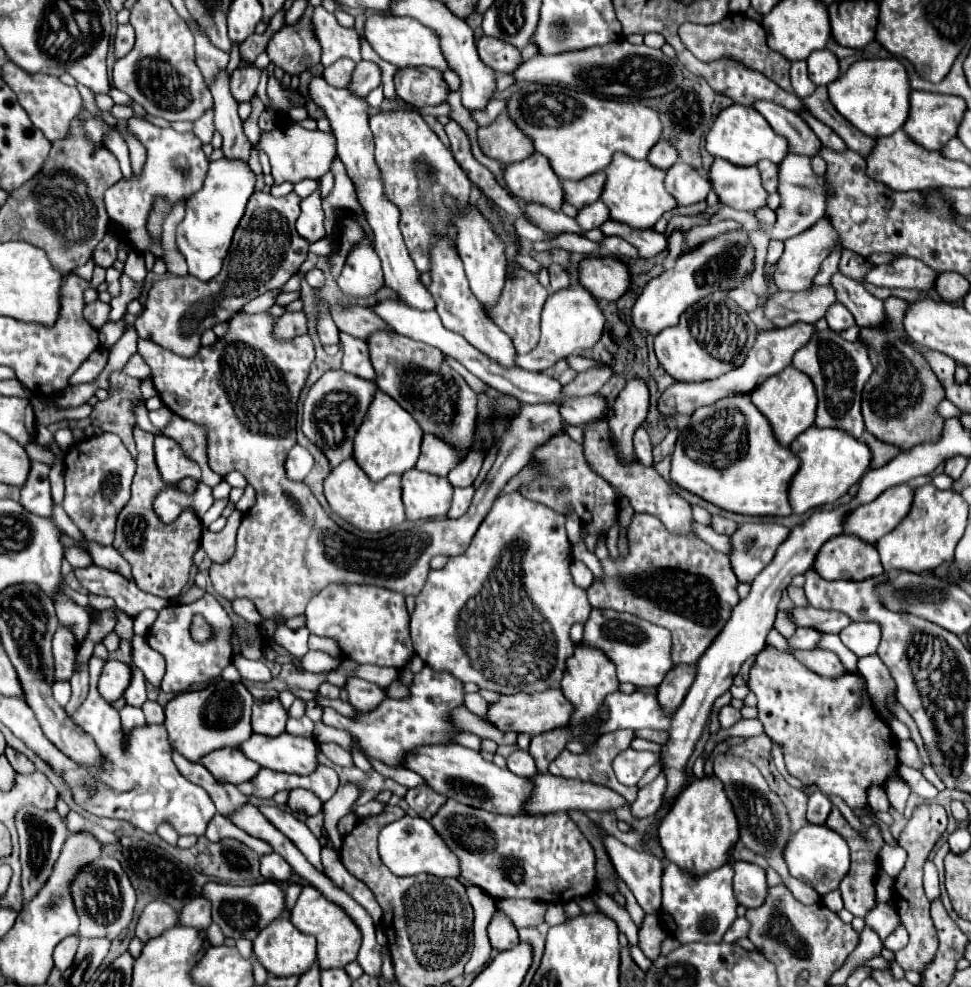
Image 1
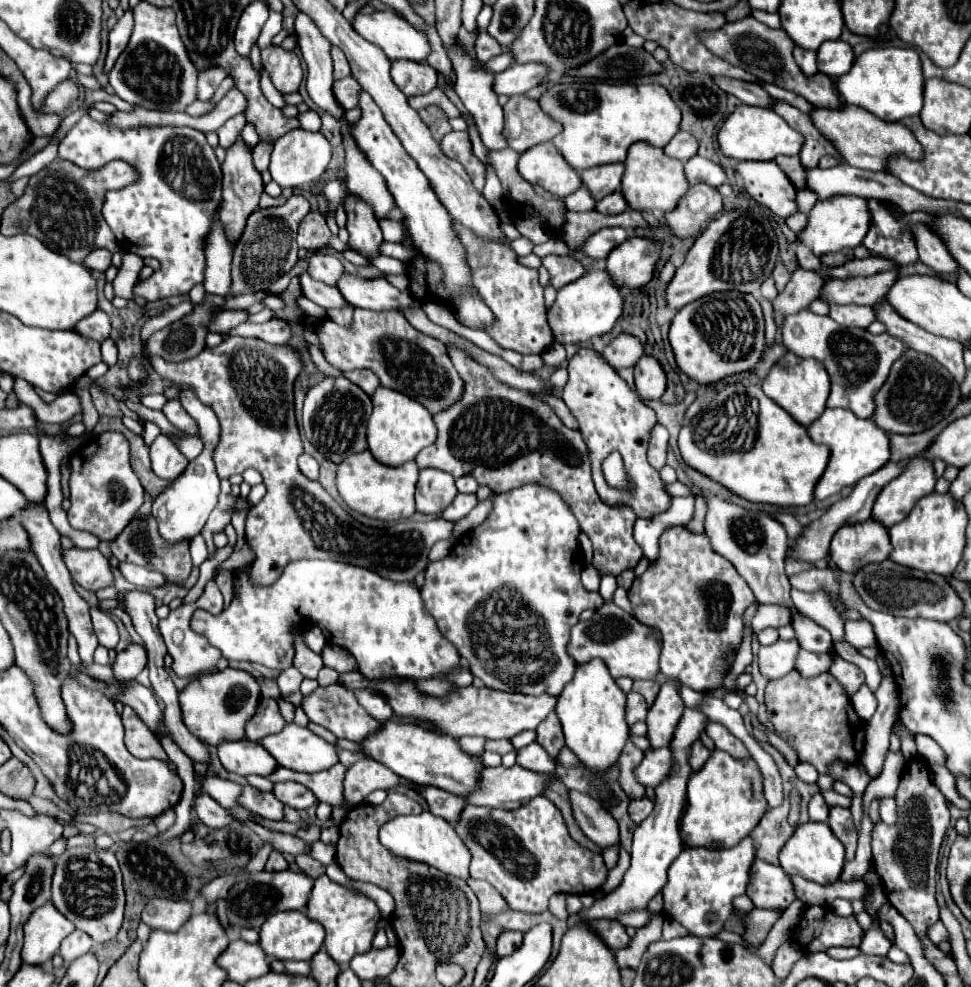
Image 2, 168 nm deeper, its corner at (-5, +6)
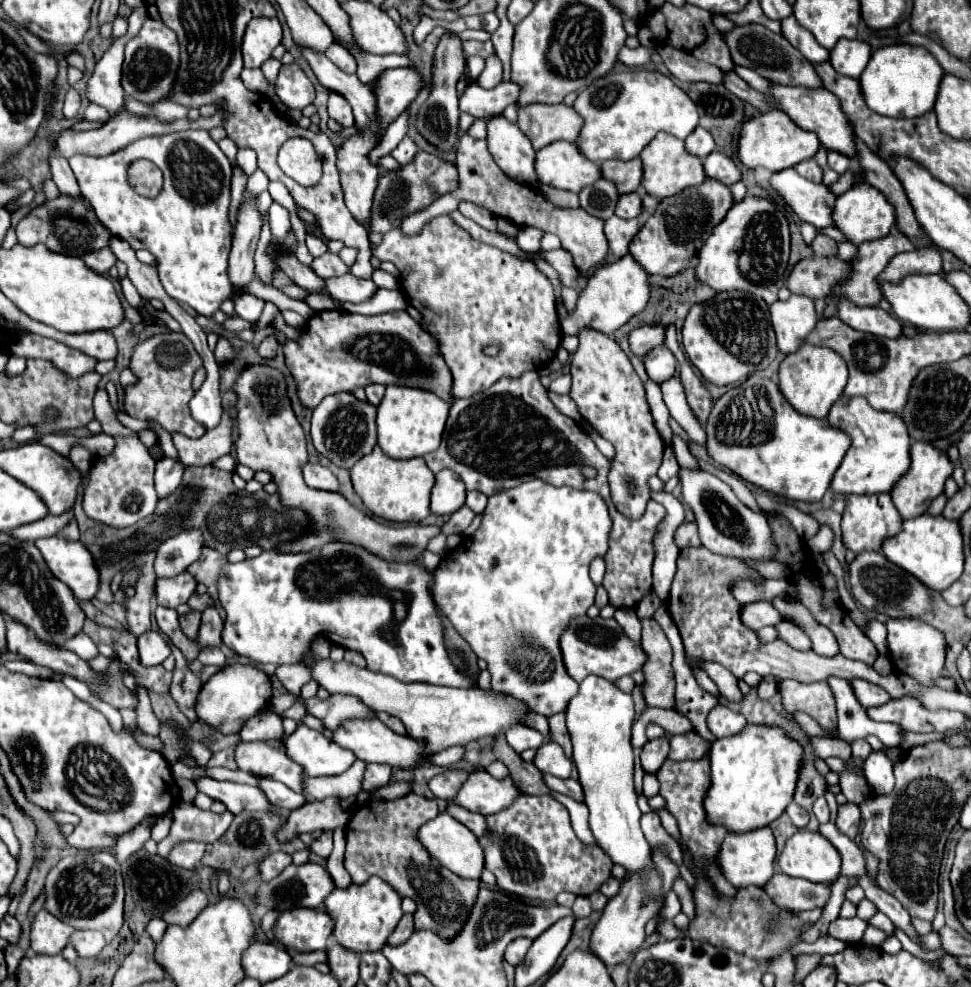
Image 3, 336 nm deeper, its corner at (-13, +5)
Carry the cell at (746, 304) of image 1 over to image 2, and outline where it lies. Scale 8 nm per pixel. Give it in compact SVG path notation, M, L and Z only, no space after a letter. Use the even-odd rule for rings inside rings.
M804 309L796 315L788 315L788 319L784 319L782 333L784 333L782 343L788 347L788 351L804 359L812 357L826 367L830 375L830 383L832 383L832 391L826 405L830 409L842 407L842 409L854 411L858 417L864 417L864 419L872 417L874 395L882 387L884 379L888 377L892 363L908 349L906 343L902 343L900 339L888 333L872 335L866 329L840 327L830 317L820 317L812 313L810 309Z

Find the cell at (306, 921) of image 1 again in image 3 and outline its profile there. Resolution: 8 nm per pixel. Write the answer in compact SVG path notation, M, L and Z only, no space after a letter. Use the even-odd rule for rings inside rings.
M372 876L366 884L350 888L334 888L334 892L324 902L326 912L334 920L334 938L340 946L354 952L376 952L382 950L388 936L394 932L398 920L402 918L402 898L400 894L382 878Z

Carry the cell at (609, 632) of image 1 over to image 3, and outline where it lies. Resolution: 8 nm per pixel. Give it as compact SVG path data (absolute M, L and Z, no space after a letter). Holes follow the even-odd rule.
M578 616L576 620L572 620L572 624L568 624L568 628L560 636L560 650L564 656L566 672L576 682L582 682L590 674L614 682L626 674L640 670L646 662L644 650L638 644L634 644L630 638L626 638L618 622L614 618L604 620L600 616L598 618Z

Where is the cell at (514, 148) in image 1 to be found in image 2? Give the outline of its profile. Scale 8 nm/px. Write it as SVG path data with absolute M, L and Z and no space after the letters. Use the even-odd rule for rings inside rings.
M524 95L510 97L504 105L504 115L516 117L514 121L508 121L504 135L508 135L508 147L518 153L524 153L538 143L546 143L562 131L562 125L552 121L540 109L536 99L528 99Z

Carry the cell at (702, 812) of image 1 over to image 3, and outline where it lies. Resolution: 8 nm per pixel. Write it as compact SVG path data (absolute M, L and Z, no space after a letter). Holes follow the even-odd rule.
M748 724L736 736L716 740L710 752L712 786L704 800L708 822L720 824L728 832L750 832L768 826L794 798L802 756L802 746L780 726Z

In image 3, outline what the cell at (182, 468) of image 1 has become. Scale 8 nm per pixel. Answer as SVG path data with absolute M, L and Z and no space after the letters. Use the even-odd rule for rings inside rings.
M162 458L160 462L156 462L156 492L160 500L164 496L170 496L180 486L182 472L184 466L174 462L172 458Z

